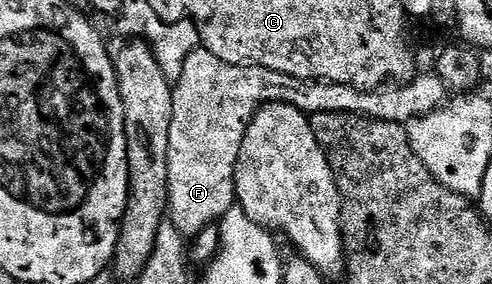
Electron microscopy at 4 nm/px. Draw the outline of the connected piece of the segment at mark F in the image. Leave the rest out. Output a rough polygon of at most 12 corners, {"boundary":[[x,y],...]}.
{"boundary":[[202,46],[174,82],[168,206],[185,238],[236,204],[261,69]]}

